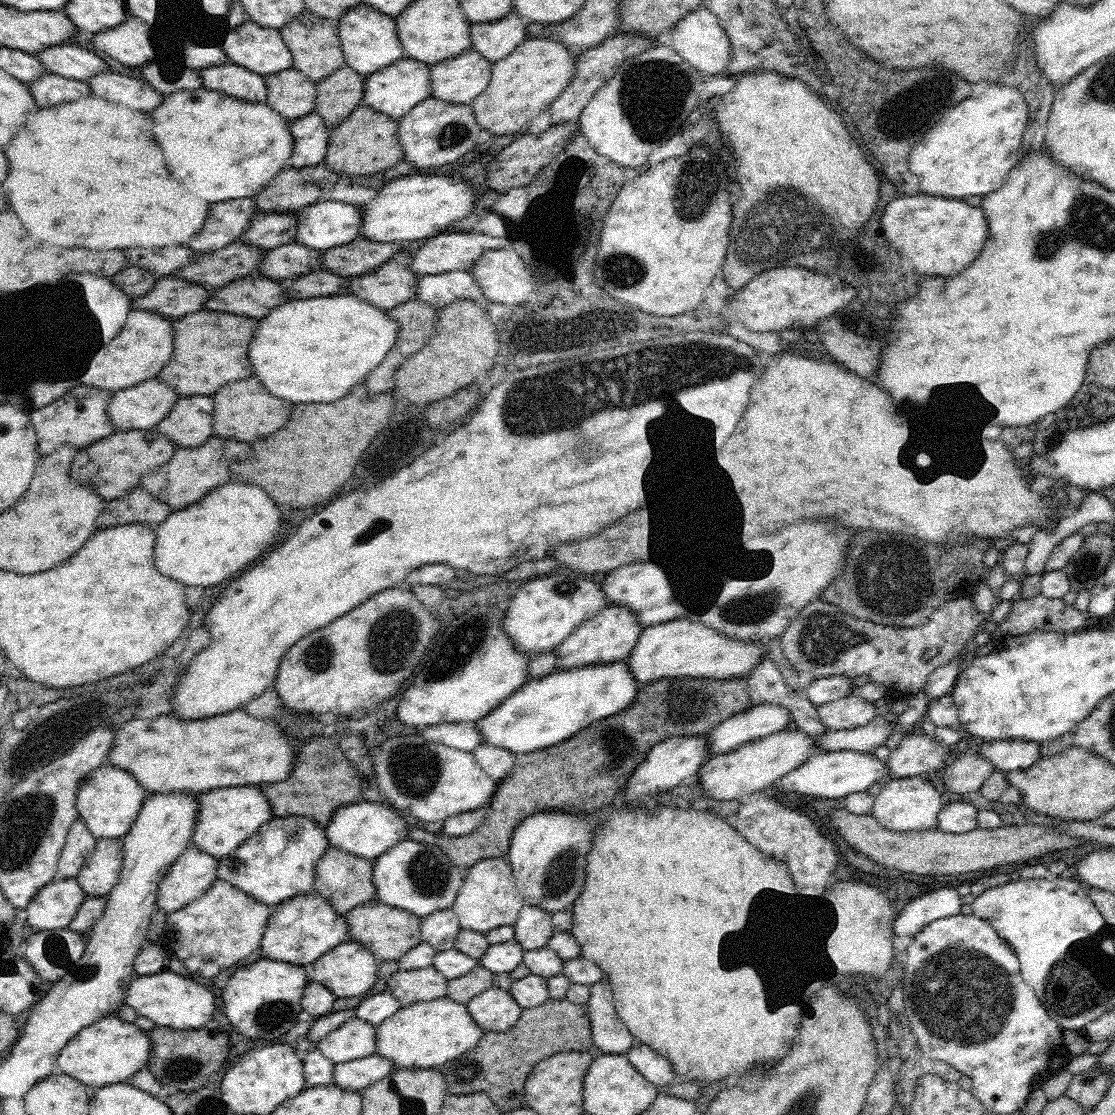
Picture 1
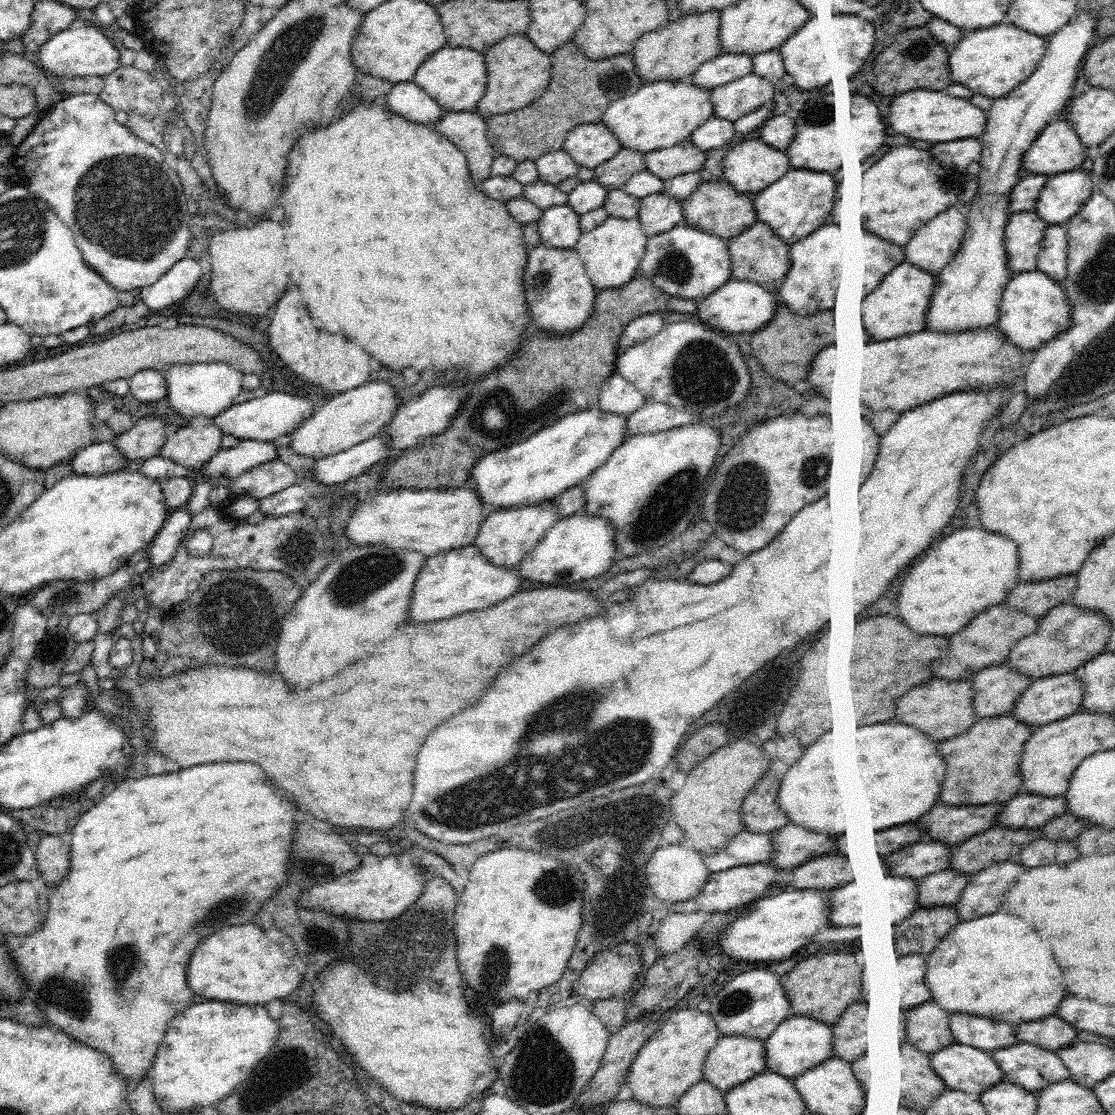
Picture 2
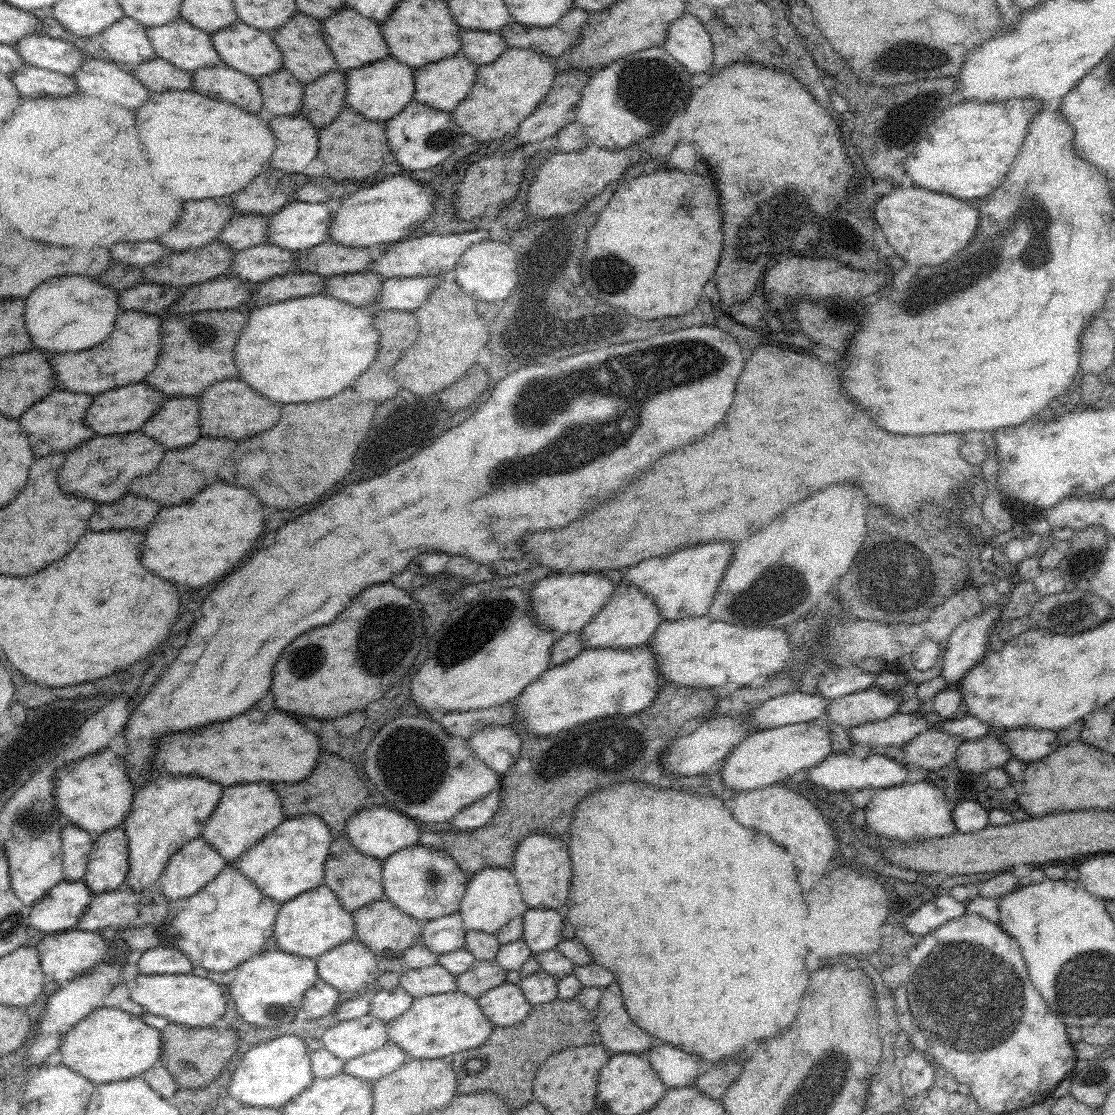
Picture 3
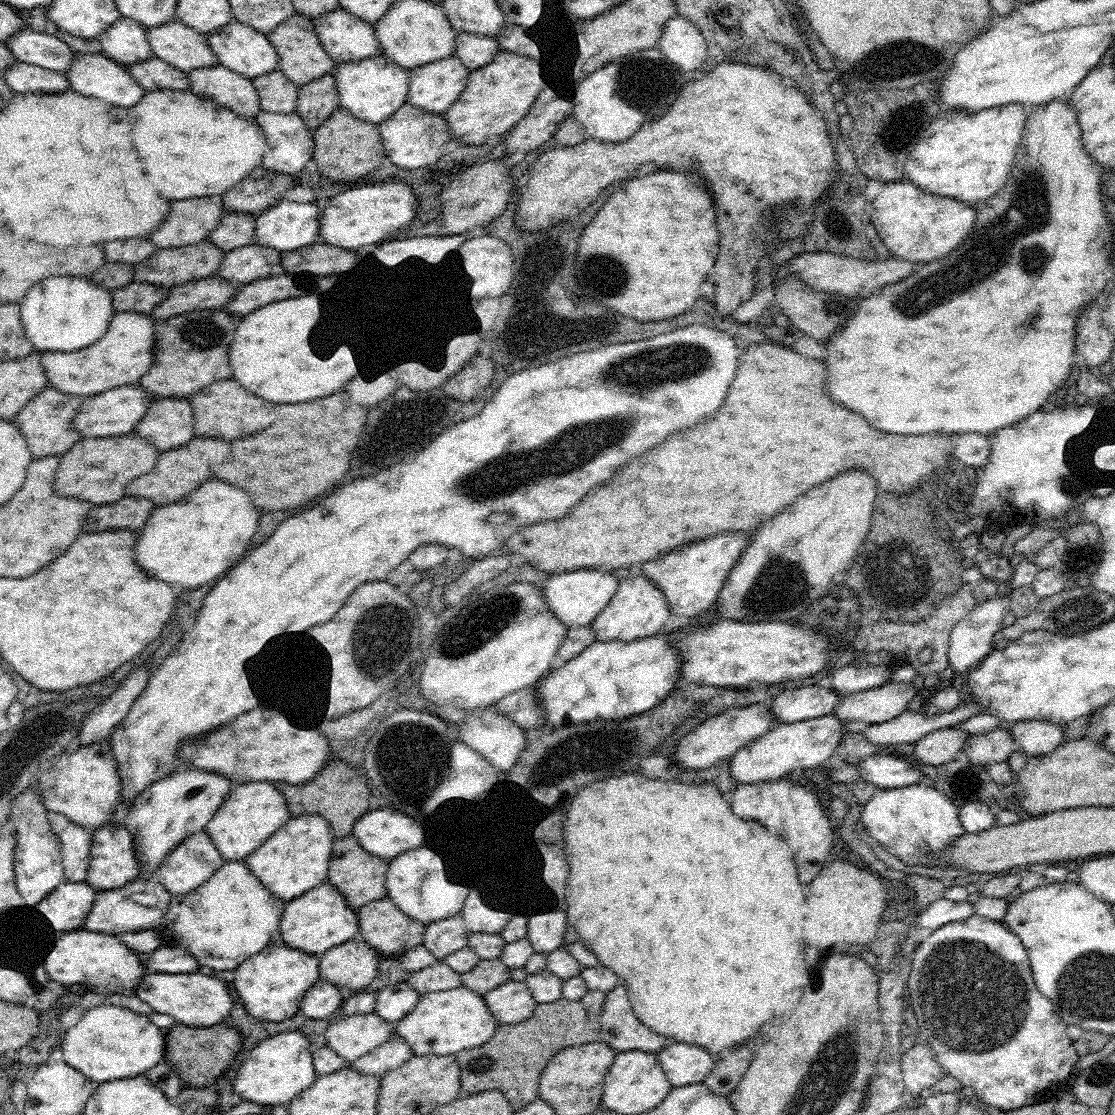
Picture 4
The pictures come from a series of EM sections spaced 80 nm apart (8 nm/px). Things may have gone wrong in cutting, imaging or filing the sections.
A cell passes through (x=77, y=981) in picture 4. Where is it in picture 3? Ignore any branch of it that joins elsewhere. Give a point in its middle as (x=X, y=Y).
(x=63, y=956)

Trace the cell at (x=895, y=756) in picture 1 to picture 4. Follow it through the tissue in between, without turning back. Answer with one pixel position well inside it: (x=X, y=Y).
(x=937, y=748)

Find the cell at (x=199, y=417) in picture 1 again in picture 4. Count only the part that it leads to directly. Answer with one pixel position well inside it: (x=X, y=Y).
(x=169, y=424)

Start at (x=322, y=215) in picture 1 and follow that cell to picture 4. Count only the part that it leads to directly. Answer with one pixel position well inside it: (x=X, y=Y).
(x=290, y=226)

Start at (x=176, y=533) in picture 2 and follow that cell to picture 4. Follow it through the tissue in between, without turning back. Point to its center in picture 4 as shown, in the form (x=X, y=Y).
(x=970, y=641)

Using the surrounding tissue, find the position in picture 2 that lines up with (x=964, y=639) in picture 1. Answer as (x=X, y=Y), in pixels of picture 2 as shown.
(x=164, y=562)

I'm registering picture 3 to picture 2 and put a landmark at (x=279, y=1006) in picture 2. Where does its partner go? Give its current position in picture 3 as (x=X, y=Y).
(x=902, y=185)

